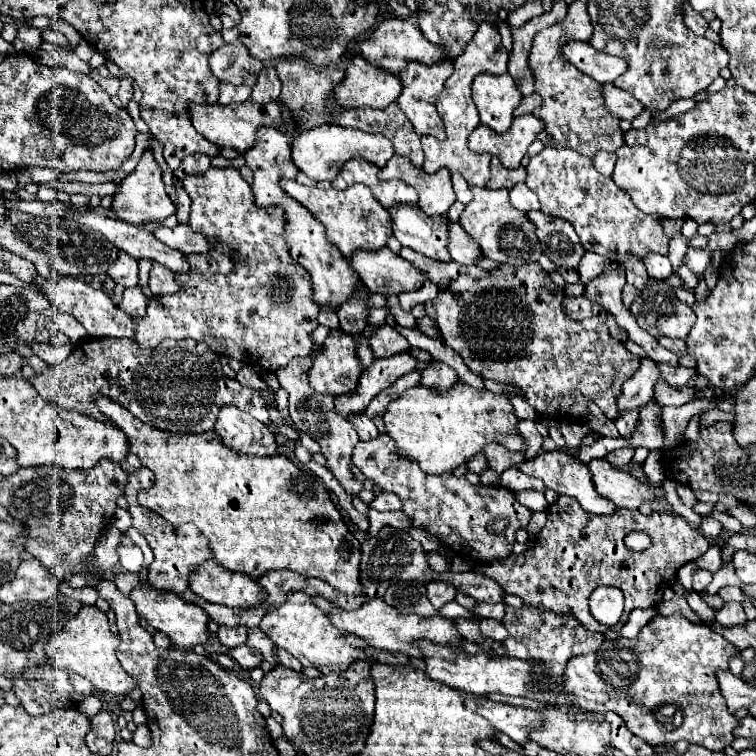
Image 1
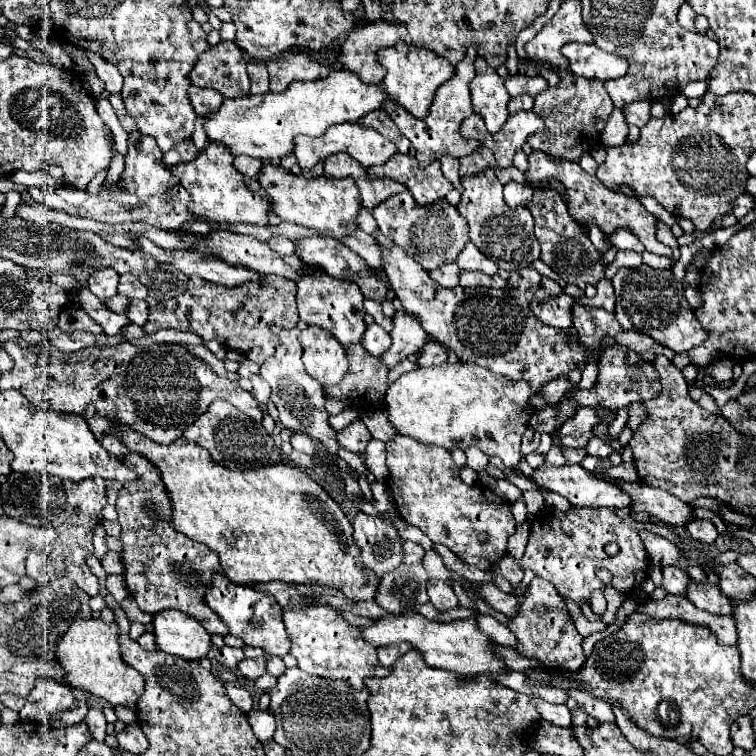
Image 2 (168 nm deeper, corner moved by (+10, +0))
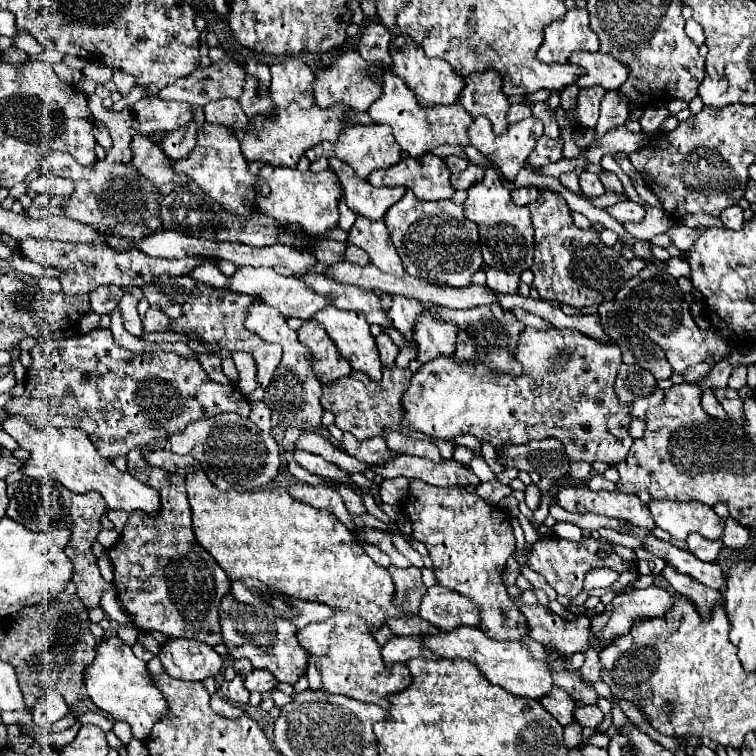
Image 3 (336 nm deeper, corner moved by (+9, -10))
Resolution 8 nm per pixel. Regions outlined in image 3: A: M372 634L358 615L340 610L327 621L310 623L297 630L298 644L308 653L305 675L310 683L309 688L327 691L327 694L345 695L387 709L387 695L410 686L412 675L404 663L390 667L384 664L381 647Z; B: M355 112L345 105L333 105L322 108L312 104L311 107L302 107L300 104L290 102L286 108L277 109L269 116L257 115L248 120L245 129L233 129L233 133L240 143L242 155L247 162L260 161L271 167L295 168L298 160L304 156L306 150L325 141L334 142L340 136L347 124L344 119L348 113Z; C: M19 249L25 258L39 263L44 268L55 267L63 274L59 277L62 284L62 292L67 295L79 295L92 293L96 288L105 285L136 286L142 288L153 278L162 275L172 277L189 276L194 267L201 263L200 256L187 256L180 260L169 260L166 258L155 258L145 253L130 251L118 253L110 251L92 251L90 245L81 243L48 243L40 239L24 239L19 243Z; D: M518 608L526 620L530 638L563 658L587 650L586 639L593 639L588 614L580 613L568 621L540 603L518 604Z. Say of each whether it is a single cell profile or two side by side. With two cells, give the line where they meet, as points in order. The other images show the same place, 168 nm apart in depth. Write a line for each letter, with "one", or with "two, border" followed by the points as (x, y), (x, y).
A: one
B: one
C: one
D: one

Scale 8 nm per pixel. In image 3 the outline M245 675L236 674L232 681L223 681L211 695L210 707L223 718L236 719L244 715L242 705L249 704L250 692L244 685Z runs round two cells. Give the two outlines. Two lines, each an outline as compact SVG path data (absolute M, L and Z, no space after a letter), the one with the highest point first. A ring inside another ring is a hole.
M236 674L232 681L223 681L218 686L218 692L221 697L228 701L239 704L239 706L249 704L250 692L244 685L245 675Z
M215 692L210 698L211 710L215 711L217 715L223 715L223 718L236 719L244 715L243 709L239 704L228 701Z

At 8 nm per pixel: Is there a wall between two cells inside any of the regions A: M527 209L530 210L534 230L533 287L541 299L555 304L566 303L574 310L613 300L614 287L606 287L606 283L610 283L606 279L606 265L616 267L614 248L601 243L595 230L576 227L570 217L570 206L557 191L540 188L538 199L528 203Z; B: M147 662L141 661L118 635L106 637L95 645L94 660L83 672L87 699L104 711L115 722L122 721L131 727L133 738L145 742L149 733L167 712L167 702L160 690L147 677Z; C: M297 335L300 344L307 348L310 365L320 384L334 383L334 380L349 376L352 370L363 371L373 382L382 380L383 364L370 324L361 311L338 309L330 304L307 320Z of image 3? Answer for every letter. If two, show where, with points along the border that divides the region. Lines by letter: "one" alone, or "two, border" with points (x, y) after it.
A: one
B: one
C: two, border (310, 318), (315, 320), (324, 329), (329, 339), (353, 369)

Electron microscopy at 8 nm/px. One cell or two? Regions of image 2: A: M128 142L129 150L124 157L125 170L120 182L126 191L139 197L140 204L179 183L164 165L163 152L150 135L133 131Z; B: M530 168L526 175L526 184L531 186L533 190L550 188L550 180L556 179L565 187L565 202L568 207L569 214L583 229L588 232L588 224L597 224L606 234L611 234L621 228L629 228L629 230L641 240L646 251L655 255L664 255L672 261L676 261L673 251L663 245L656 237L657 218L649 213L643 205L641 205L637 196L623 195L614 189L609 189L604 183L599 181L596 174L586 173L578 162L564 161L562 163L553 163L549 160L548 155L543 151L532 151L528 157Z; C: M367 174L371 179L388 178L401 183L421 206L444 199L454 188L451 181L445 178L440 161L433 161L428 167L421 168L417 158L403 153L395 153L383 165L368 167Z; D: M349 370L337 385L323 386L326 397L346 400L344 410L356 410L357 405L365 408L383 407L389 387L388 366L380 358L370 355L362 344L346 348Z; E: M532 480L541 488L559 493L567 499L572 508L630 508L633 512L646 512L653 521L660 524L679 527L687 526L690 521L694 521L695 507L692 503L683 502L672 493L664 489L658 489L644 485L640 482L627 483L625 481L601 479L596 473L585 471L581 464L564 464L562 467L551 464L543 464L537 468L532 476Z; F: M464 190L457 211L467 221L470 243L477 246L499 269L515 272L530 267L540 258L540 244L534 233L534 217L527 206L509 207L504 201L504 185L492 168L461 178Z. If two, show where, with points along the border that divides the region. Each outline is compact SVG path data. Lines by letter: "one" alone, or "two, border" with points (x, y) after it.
A: one
B: one
C: one
D: one
E: two, border (611, 481), (622, 488), (632, 499), (630, 507)
F: one

